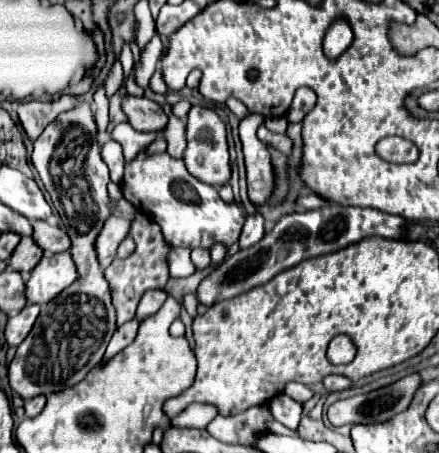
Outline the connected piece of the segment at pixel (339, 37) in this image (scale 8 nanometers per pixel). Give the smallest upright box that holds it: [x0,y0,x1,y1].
[323,18,353,58]

